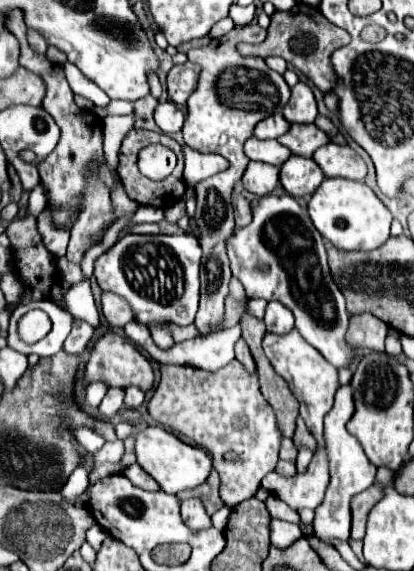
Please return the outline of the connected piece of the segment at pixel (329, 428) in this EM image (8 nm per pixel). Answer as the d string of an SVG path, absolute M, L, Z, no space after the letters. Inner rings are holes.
M339 387L335 393L335 403L333 409L325 415L325 447L327 447L327 459L329 459L329 485L325 491L325 499L323 503L315 509L315 535L317 539L321 539L323 543L329 543L331 537L337 537L341 541L349 539L349 531L351 531L351 507L349 501L353 495L357 495L359 491L365 491L367 487L373 485L375 481L375 471L377 467L367 459L361 443L345 429L347 421L351 419L355 411L353 405L353 395L351 395L351 387Z

